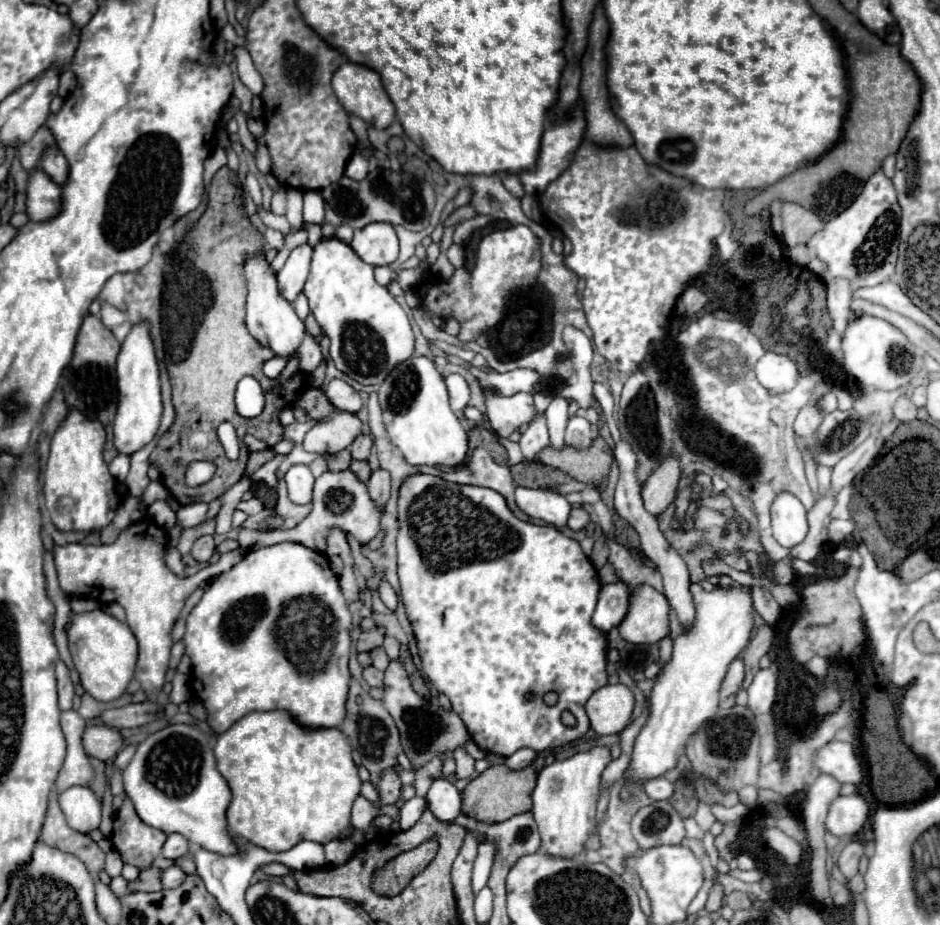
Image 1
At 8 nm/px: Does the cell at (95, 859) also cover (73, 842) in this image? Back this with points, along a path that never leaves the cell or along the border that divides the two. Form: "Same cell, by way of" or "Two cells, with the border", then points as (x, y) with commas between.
Same cell, by way of (87, 854)

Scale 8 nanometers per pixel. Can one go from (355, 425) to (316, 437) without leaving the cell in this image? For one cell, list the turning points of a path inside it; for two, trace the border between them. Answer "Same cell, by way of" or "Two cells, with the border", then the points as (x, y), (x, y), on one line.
Same cell, by way of (335, 428)

